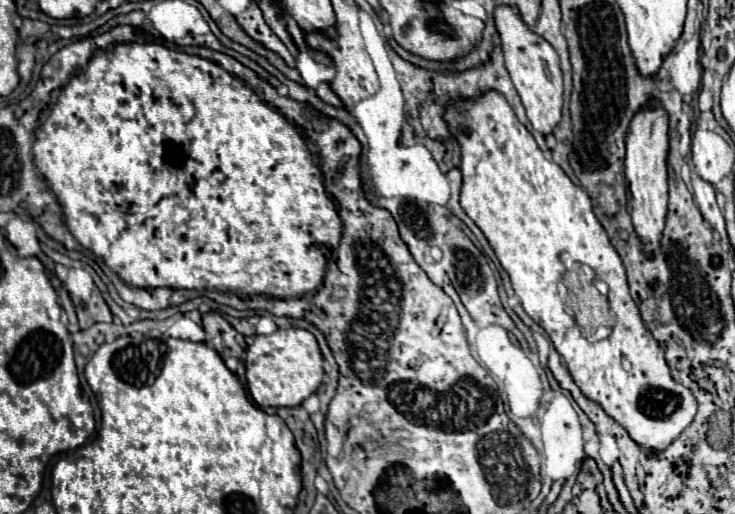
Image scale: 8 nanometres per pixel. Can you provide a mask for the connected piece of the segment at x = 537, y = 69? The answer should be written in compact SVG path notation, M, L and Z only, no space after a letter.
M505 4L495 6L493 20L499 32L501 50L505 54L507 72L515 84L515 90L523 102L531 126L541 134L553 132L553 128L561 120L561 108L563 108L563 76L555 48L523 22L519 8L515 6L505 6Z

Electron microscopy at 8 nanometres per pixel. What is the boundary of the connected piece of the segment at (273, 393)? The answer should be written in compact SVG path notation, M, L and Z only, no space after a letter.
M287 328L287 330L277 330L269 336L255 336L255 342L247 348L247 388L251 398L261 406L299 406L305 398L309 398L319 384L323 382L323 356L319 350L319 344L315 340L315 336L307 330L301 328Z

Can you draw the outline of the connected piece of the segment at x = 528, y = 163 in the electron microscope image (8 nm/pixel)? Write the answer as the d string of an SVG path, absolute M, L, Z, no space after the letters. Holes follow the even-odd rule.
M485 90L477 98L457 98L447 102L443 120L449 128L449 134L457 140L461 148L461 174L463 174L463 186L459 194L461 208L481 228L491 248L495 250L501 266L505 268L505 272L509 272L513 290L521 298L523 310L541 328L545 328L553 346L561 354L577 386L587 398L599 402L603 410L615 422L619 422L637 444L643 444L651 452L665 450L693 422L697 412L697 400L693 398L691 390L687 390L685 386L677 384L671 378L671 370L663 356L665 352L659 346L659 342L653 340L653 336L649 334L639 316L639 308L633 302L627 288L623 262L615 248L611 246L605 228L595 218L591 198L587 196L587 192L581 186L573 184L555 162L543 156L531 132L517 120L515 112L511 110L503 94L499 94L497 90ZM573 262L589 264L597 272L597 278L605 280L605 284L611 290L609 304L617 316L617 322L613 326L613 334L607 340L587 342L579 334L573 316L565 312L557 296L557 284L563 272Z

